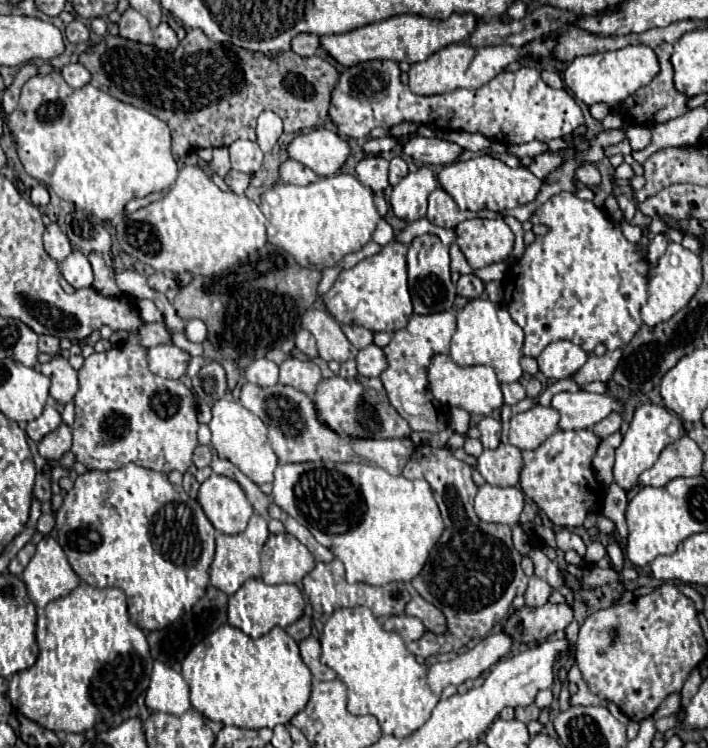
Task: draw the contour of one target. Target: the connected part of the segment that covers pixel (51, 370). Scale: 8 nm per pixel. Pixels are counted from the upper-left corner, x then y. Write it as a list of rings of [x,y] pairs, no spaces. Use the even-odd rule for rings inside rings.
[[[62,355],[54,357],[48,363],[40,365],[40,371],[50,377],[52,387],[50,387],[50,397],[58,403],[68,403],[74,399],[76,391],[78,391],[78,377],[76,371],[70,367],[68,359],[64,359]]]

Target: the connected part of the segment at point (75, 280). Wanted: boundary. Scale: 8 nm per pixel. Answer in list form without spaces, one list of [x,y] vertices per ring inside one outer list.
[[[74,251],[74,253],[62,263],[62,275],[64,275],[64,279],[66,279],[74,289],[92,287],[92,281],[94,281],[92,267],[90,267],[86,255],[80,253],[80,251]]]

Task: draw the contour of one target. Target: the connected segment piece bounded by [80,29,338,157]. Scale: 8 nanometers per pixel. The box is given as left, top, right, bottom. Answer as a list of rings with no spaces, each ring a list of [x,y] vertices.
[[[190,29],[174,51],[160,51],[154,45],[106,35],[102,43],[80,55],[80,63],[92,73],[90,83],[94,87],[162,119],[172,131],[172,153],[176,157],[184,157],[202,147],[228,147],[236,139],[256,141],[256,119],[266,109],[282,117],[284,133],[324,127],[328,121],[330,93],[338,81],[336,67],[322,57],[300,57],[292,51],[278,57],[252,55],[242,47],[212,43],[200,29]]]

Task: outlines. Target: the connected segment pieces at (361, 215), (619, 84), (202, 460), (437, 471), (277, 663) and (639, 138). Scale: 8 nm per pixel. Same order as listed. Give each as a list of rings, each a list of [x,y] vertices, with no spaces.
[[[348,173],[320,177],[304,187],[278,183],[260,195],[260,211],[266,217],[268,241],[290,253],[298,265],[320,271],[334,267],[344,255],[360,251],[382,219],[374,207],[372,191]]]
[[[628,45],[618,51],[608,51],[602,55],[586,55],[586,57],[576,57],[564,71],[564,83],[566,87],[574,93],[574,97],[588,107],[594,103],[608,103],[608,105],[618,105],[636,89],[648,85],[656,73],[660,71],[658,59],[654,51],[646,45]]]
[[[198,445],[196,451],[194,451],[194,465],[196,465],[198,469],[202,469],[202,467],[210,465],[210,461],[212,461],[210,447],[206,447],[206,445]]]
[[[420,445],[404,469],[406,477],[424,477],[430,483],[430,487],[434,491],[434,499],[440,507],[440,513],[442,513],[442,519],[446,525],[442,537],[438,539],[436,547],[430,553],[430,559],[426,561],[424,569],[418,573],[418,577],[412,581],[412,585],[426,601],[436,605],[444,613],[444,617],[448,619],[448,629],[442,635],[428,633],[428,635],[422,635],[418,641],[408,643],[408,651],[412,655],[430,657],[436,653],[450,653],[450,651],[458,651],[460,647],[468,645],[472,639],[486,637],[498,623],[502,623],[508,617],[512,599],[516,595],[524,595],[524,591],[528,587],[528,577],[524,575],[524,571],[520,567],[522,555],[512,545],[510,527],[500,525],[500,523],[484,523],[474,513],[474,497],[478,493],[478,487],[474,485],[470,473],[472,473],[472,469],[464,461],[458,461],[450,449],[446,449],[446,447],[432,449],[428,445]]]
[[[222,625],[190,649],[182,661],[182,677],[190,685],[190,701],[198,713],[210,721],[236,725],[240,729],[274,729],[280,723],[290,723],[290,719],[308,703],[312,687],[312,673],[298,653],[298,643],[282,627],[274,627],[260,639],[252,639],[238,627]]]
[[[640,125],[628,127],[628,129],[626,129],[626,137],[628,137],[632,149],[644,149],[644,147],[652,141],[652,133],[650,133],[650,129],[640,127]]]

